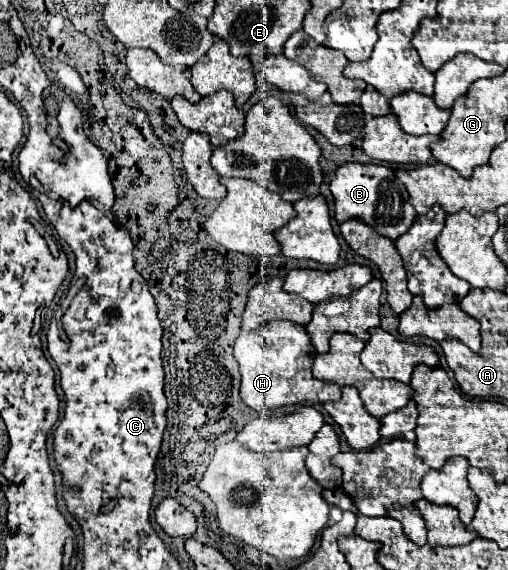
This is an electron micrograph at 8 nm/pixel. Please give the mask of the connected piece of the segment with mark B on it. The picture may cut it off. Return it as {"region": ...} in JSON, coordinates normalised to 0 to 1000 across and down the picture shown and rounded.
{"region":[[[679,286],[659,300],[659,311],[648,321],[652,342],[659,349],[659,384],[663,391],[703,384],[719,395],[730,395],[738,409],[781,423],[801,402],[809,402],[821,374],[805,360],[801,332],[789,318],[778,314],[774,300],[754,289],[711,289],[711,286]]]}

